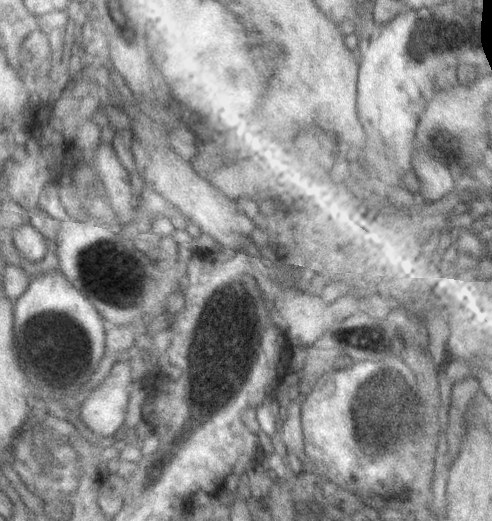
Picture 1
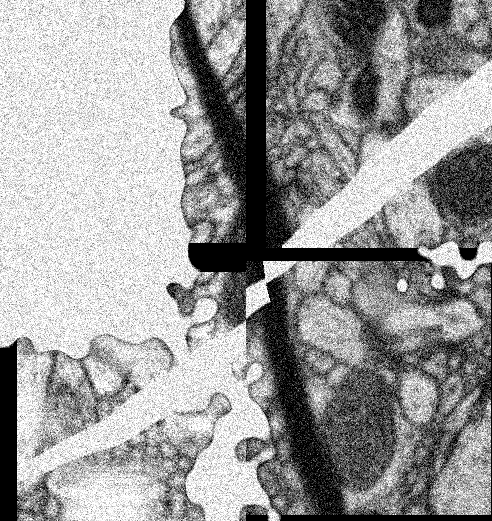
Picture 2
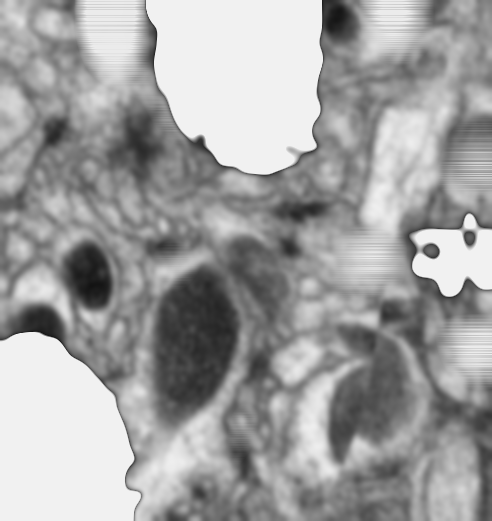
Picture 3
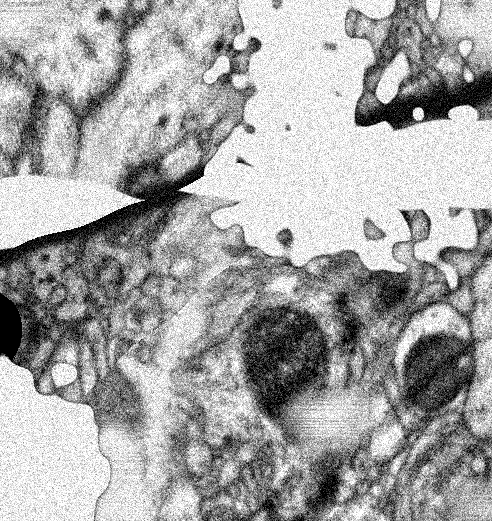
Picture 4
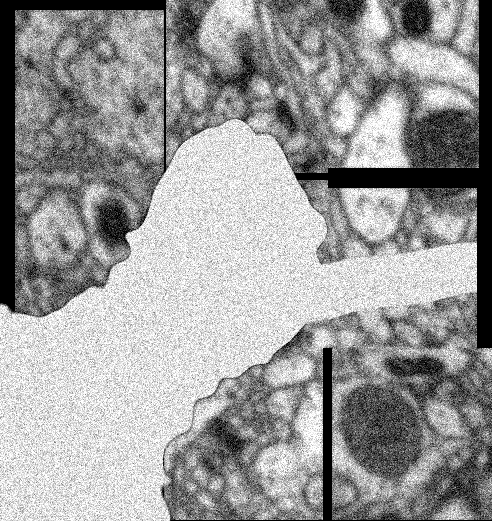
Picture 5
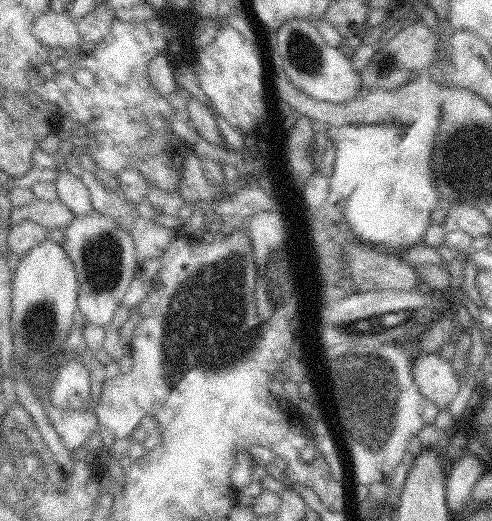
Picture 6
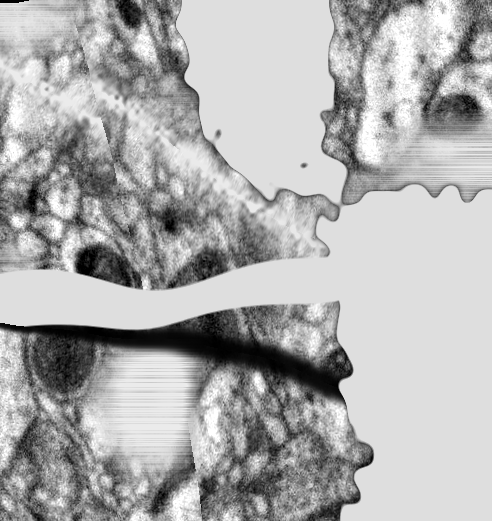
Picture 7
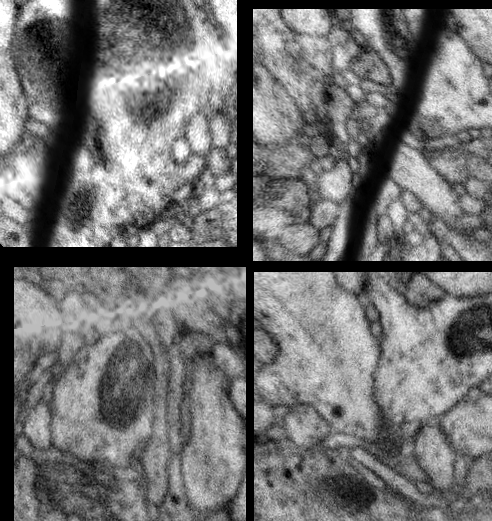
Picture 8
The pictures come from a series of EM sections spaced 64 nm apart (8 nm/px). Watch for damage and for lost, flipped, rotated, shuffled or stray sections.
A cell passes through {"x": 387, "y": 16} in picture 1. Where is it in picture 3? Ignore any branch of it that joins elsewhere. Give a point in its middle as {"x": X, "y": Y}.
{"x": 437, "y": 43}

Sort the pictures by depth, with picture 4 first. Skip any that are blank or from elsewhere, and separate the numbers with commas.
4, 8, 1, 7, 3, 6, 5, 2

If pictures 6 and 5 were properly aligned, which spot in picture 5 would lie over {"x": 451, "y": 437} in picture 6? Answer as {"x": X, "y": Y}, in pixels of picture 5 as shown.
{"x": 481, "y": 464}

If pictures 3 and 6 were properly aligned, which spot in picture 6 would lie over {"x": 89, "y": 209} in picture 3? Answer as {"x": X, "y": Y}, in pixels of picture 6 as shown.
{"x": 107, "y": 193}

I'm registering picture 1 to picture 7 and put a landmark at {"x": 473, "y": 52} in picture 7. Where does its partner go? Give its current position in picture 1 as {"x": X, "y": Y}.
{"x": 438, "y": 75}

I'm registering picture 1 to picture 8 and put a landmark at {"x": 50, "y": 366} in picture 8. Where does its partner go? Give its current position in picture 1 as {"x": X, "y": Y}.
{"x": 295, "y": 384}

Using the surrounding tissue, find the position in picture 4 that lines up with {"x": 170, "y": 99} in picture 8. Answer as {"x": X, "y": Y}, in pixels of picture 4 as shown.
{"x": 279, "y": 435}

